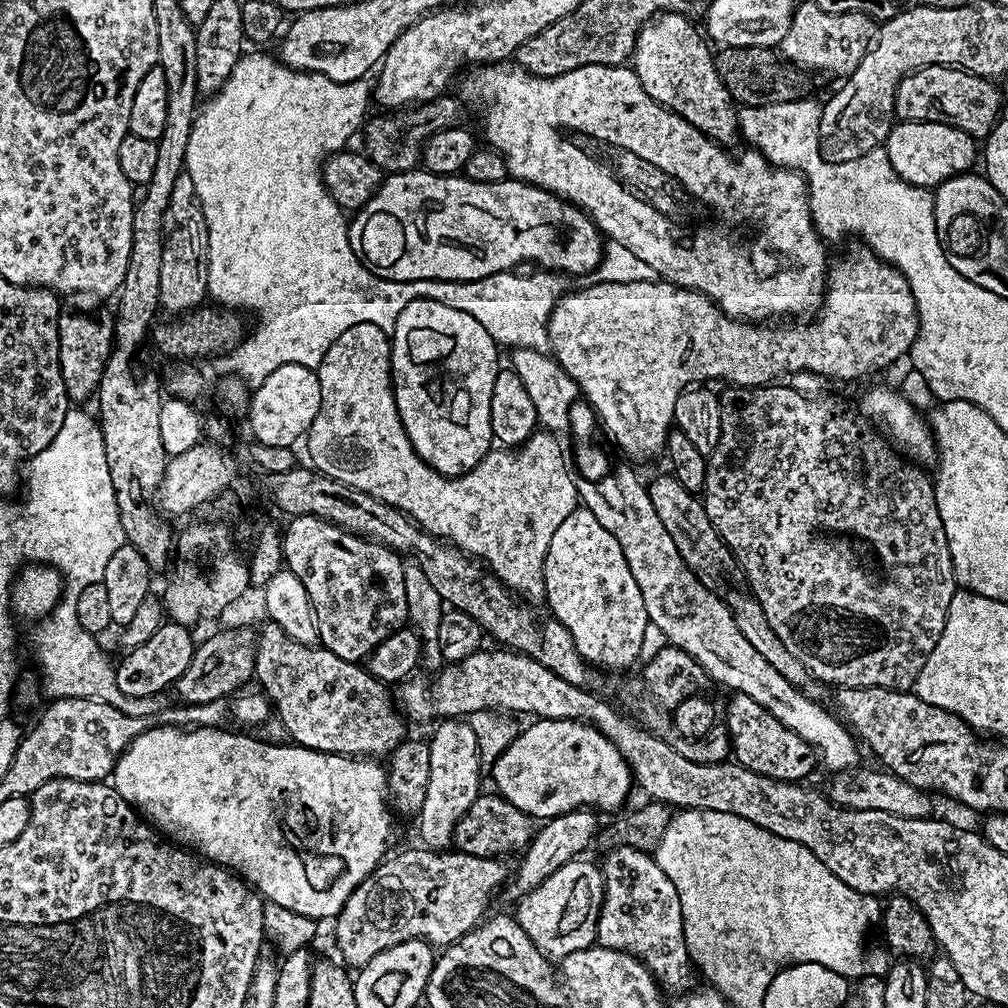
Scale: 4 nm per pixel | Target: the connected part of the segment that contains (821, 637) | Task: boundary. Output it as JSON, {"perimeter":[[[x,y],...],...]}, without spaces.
{"perimeter":[[[773,382],[773,383],[771,383],[771,384],[769,384],[769,385],[767,385],[767,386],[765,386],[765,387],[762,387],[762,388],[738,388],[738,387],[735,387],[735,386],[728,386],[728,387],[725,387],[725,389],[726,389],[726,390],[725,390],[725,392],[723,392],[723,391],[721,391],[721,392],[720,392],[720,393],[719,393],[719,397],[720,397],[720,437],[719,437],[719,438],[718,438],[718,446],[717,446],[717,447],[716,447],[716,448],[715,448],[715,450],[713,450],[713,451],[712,451],[712,454],[711,454],[711,456],[709,456],[709,457],[707,457],[707,461],[708,461],[708,469],[707,469],[707,470],[706,470],[706,482],[705,482],[705,483],[704,483],[704,486],[703,486],[703,489],[702,489],[702,499],[703,499],[703,502],[704,502],[704,509],[705,509],[705,510],[706,510],[706,514],[707,514],[707,515],[708,515],[708,517],[709,517],[709,518],[710,518],[710,522],[711,522],[711,523],[712,523],[712,525],[713,525],[713,526],[714,526],[714,530],[718,530],[718,534],[719,534],[719,535],[720,535],[720,537],[721,537],[721,538],[723,538],[723,540],[724,540],[724,544],[725,544],[725,546],[726,546],[726,547],[727,547],[727,548],[728,548],[728,550],[729,550],[729,552],[731,552],[731,553],[732,553],[732,555],[733,555],[733,557],[734,557],[734,560],[735,560],[735,563],[736,563],[736,564],[737,564],[737,565],[739,565],[739,564],[741,564],[741,566],[742,566],[742,567],[744,567],[744,572],[745,572],[745,574],[746,574],[746,575],[748,575],[748,580],[749,580],[749,582],[750,582],[750,583],[752,583],[752,588],[751,588],[751,587],[750,587],[750,592],[751,592],[751,595],[753,595],[753,596],[755,596],[755,598],[756,598],[756,600],[757,600],[757,602],[759,602],[759,603],[760,603],[760,605],[761,605],[761,606],[762,606],[762,614],[766,614],[766,622],[770,622],[770,627],[771,627],[771,629],[773,629],[773,630],[774,630],[774,634],[778,634],[778,642],[782,642],[782,646],[786,646],[786,650],[790,650],[790,654],[794,654],[794,658],[798,658],[798,662],[802,662],[802,666],[806,666],[806,670],[807,670],[807,671],[808,671],[808,672],[810,672],[810,673],[812,673],[812,675],[813,675],[813,677],[815,677],[815,679],[816,679],[816,680],[817,680],[817,681],[819,681],[819,680],[825,680],[825,682],[826,682],[826,683],[828,683],[828,684],[832,684],[832,685],[831,685],[831,686],[839,686],[839,687],[841,687],[841,688],[894,688],[894,689],[897,689],[897,690],[908,690],[908,689],[911,689],[911,688],[912,688],[912,687],[913,687],[913,685],[915,685],[915,683],[916,683],[916,679],[917,679],[917,678],[918,678],[918,674],[922,674],[922,666],[926,666],[926,658],[930,658],[930,650],[934,650],[934,646],[938,646],[938,638],[939,638],[939,637],[940,637],[940,635],[941,635],[941,634],[942,634],[942,630],[943,630],[943,629],[944,629],[944,627],[945,627],[945,626],[946,626],[946,614],[947,614],[947,613],[948,613],[948,611],[949,611],[949,610],[950,610],[950,598],[954,598],[954,594],[955,594],[955,593],[956,593],[956,592],[957,592],[957,590],[958,590],[958,585],[957,585],[957,583],[956,583],[956,575],[955,575],[955,574],[954,574],[954,566],[953,566],[953,565],[952,565],[952,559],[951,559],[951,558],[950,558],[950,546],[949,546],[949,545],[948,545],[948,539],[947,539],[947,538],[946,538],[946,530],[945,530],[945,529],[944,529],[944,527],[943,527],[943,526],[942,526],[942,514],[938,514],[938,502],[937,502],[937,501],[936,501],[936,485],[935,485],[935,483],[934,483],[934,480],[933,480],[933,477],[932,477],[932,476],[931,476],[931,475],[929,475],[929,473],[928,473],[928,476],[927,476],[927,474],[926,474],[926,473],[924,473],[924,472],[927,472],[927,471],[925,471],[925,469],[924,469],[924,468],[923,468],[923,467],[921,467],[921,465],[919,465],[919,464],[917,464],[917,463],[915,463],[915,462],[913,462],[913,461],[911,461],[911,460],[909,460],[909,459],[907,459],[907,458],[905,458],[905,457],[903,457],[903,456],[901,456],[901,455],[900,455],[900,453],[899,453],[899,452],[897,452],[897,451],[896,451],[896,449],[895,449],[895,447],[893,447],[893,445],[892,445],[892,444],[891,444],[891,443],[889,443],[889,441],[888,441],[888,440],[887,440],[887,439],[885,439],[885,437],[884,437],[884,436],[883,436],[883,435],[881,435],[881,433],[880,433],[880,432],[879,432],[879,431],[877,431],[877,429],[876,429],[876,428],[875,428],[875,427],[873,427],[873,425],[872,425],[872,424],[871,424],[871,423],[869,423],[869,421],[868,421],[868,420],[867,420],[867,419],[865,419],[865,417],[864,417],[864,416],[863,416],[863,415],[861,415],[861,413],[860,413],[860,412],[859,412],[859,411],[857,411],[857,409],[856,409],[856,408],[855,408],[855,407],[852,407],[852,408],[853,408],[853,409],[852,409],[852,408],[847,408],[847,406],[846,406],[846,405],[844,405],[844,404],[843,404],[843,402],[842,402],[842,401],[840,401],[840,400],[820,400],[820,399],[824,399],[824,398],[817,398],[817,397],[816,397],[816,396],[815,396],[815,395],[810,395],[810,396],[803,396],[803,394],[801,394],[801,392],[799,392],[799,391],[798,391],[798,390],[794,390],[794,389],[793,389],[793,388],[791,388],[791,387],[790,387],[790,386],[785,386],[785,385],[784,385],[784,388],[783,388],[783,386],[782,386],[782,385],[780,385],[780,384],[783,384],[783,383],[780,383],[780,382]]]}

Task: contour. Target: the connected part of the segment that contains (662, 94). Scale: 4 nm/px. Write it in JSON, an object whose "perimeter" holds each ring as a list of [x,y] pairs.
{"perimeter":[[[658,12],[648,23],[642,25],[636,39],[636,48],[630,57],[631,67],[642,82],[642,90],[646,90],[646,94],[650,94],[654,102],[686,118],[690,126],[702,130],[704,136],[715,140],[717,144],[731,145],[731,140],[738,136],[737,105],[718,74],[713,49],[708,49],[709,41],[702,35],[701,29],[696,29],[686,17],[684,12]]]}

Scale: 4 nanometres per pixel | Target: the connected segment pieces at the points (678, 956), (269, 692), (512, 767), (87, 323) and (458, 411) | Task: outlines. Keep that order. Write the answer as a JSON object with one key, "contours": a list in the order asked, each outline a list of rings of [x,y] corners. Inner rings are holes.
{"contours":[[[[622,845],[609,847],[604,853],[604,901],[596,927],[596,944],[638,958],[665,993],[687,993],[698,980],[698,972],[686,946],[682,902],[678,902],[674,882],[666,878],[666,870],[647,851]]],[[[271,622],[265,623],[265,625],[264,629],[259,629],[256,637],[256,671],[254,673],[254,680],[262,689],[264,695],[267,696],[269,701],[274,705],[275,715],[282,722],[287,739],[291,741],[291,743],[301,748],[309,748],[310,750],[318,750],[319,752],[329,752],[335,756],[384,758],[391,754],[392,751],[404,741],[406,738],[406,732],[404,732],[406,720],[402,715],[401,709],[398,707],[397,701],[394,699],[393,693],[391,696],[391,694],[388,693],[391,691],[389,691],[383,682],[375,680],[363,663],[338,658],[338,654],[334,654],[329,648],[323,646],[294,642],[294,638],[290,638],[290,634],[286,634],[286,630],[282,630],[282,626]]],[[[537,719],[532,726],[519,731],[507,750],[490,768],[497,793],[528,816],[549,820],[558,814],[589,808],[602,812],[620,807],[633,791],[634,781],[628,763],[617,747],[587,721],[570,719]]],[[[61,307],[58,318],[58,342],[60,343],[62,382],[66,386],[69,401],[91,401],[100,386],[102,370],[114,347],[113,313],[103,312],[100,308],[92,308],[87,312],[84,308]]],[[[415,300],[406,305],[402,314],[398,314],[398,322],[390,333],[390,339],[392,341],[392,393],[396,395],[400,421],[414,450],[435,472],[440,472],[443,476],[460,476],[463,472],[468,472],[474,466],[478,466],[478,462],[494,444],[490,426],[490,393],[494,391],[494,378],[498,371],[496,363],[500,360],[499,354],[496,353],[498,351],[496,340],[490,338],[490,334],[486,334],[486,329],[476,319],[470,318],[470,314],[462,310],[454,310],[454,306],[446,306],[442,302],[433,300]]]]}

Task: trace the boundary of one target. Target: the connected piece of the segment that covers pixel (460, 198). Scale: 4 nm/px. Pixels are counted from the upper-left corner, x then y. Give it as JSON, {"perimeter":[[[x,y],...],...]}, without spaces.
{"perimeter":[[[417,166],[412,169],[411,172],[393,172],[391,174],[385,175],[380,182],[380,188],[373,194],[373,196],[362,205],[361,208],[355,209],[354,215],[356,217],[351,217],[348,220],[348,237],[350,238],[350,246],[354,250],[354,254],[358,259],[364,261],[365,264],[371,268],[373,274],[376,276],[381,276],[387,280],[477,280],[478,278],[486,278],[490,274],[498,274],[499,272],[507,272],[509,270],[515,269],[517,266],[524,266],[520,264],[528,264],[533,260],[536,263],[535,267],[540,270],[547,270],[549,272],[555,272],[557,274],[565,274],[564,272],[569,272],[572,276],[584,276],[587,272],[592,272],[600,264],[600,259],[604,256],[604,244],[606,245],[605,237],[602,235],[599,228],[597,228],[596,223],[594,223],[588,215],[583,212],[576,205],[570,203],[568,200],[563,200],[561,196],[556,196],[553,192],[547,192],[542,190],[538,186],[533,184],[527,184],[524,180],[514,180],[506,179],[502,182],[474,182],[473,180],[467,180],[462,174],[457,174],[455,176],[443,176],[442,174],[434,174],[433,172],[425,172],[423,167]]]}

